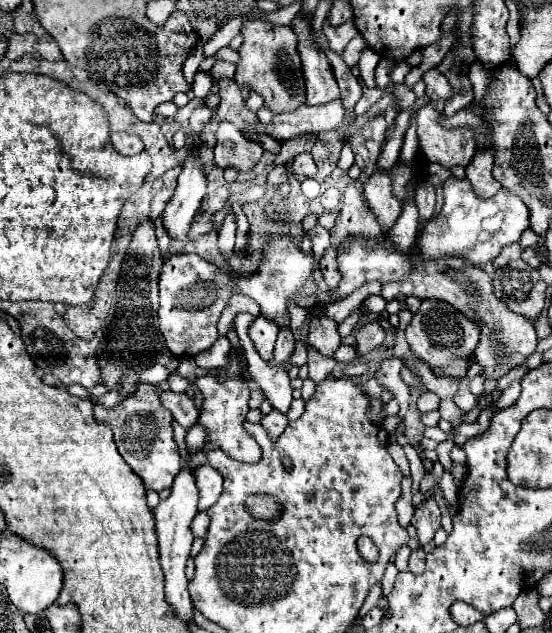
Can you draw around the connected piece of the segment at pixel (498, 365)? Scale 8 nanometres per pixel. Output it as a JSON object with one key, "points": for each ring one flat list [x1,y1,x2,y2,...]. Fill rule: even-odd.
{"points":[[436,259,436,263,416,263,416,271,404,283,388,283,382,289,382,297,392,301,396,295,414,295,420,301,438,299,452,305,456,311,466,315,472,323,480,327,480,341,476,347,476,363,482,367,484,381,494,381,504,377,510,369,522,365,536,351,536,331,532,321,520,313,514,313,502,299,496,299,492,285,488,283,486,271,462,263,462,259],[484,279,484,289,482,289]]}

